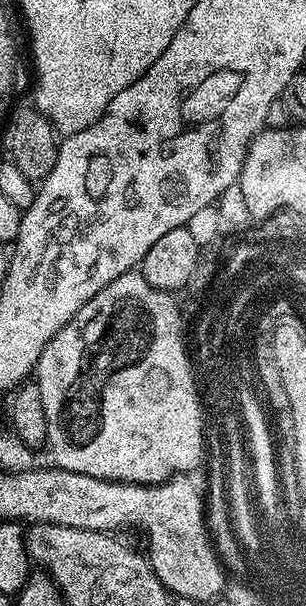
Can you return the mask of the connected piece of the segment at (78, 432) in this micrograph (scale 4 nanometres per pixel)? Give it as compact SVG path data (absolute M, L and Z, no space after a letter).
M140 271L124 272L115 278L115 282L103 286L103 290L87 301L79 314L75 314L75 318L71 318L71 322L67 322L67 326L63 326L63 330L59 330L51 342L47 342L35 365L35 382L39 386L39 394L43 394L43 410L47 410L47 449L53 455L52 463L56 467L100 480L117 480L121 484L161 484L172 476L194 471L192 468L196 466L199 456L201 458L204 455L205 441L204 436L198 432L197 404L194 404L193 387L181 352L177 312L172 304L174 297L172 292L151 286L151 282L147 282Z

